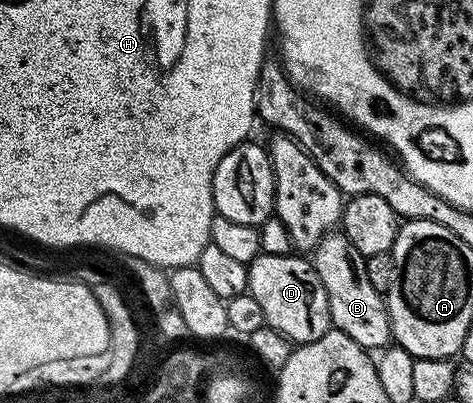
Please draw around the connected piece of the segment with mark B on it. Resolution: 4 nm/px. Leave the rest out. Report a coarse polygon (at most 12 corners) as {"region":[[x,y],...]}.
{"region":[[341,231],[312,251],[330,324],[367,351],[391,344],[386,298]]}

